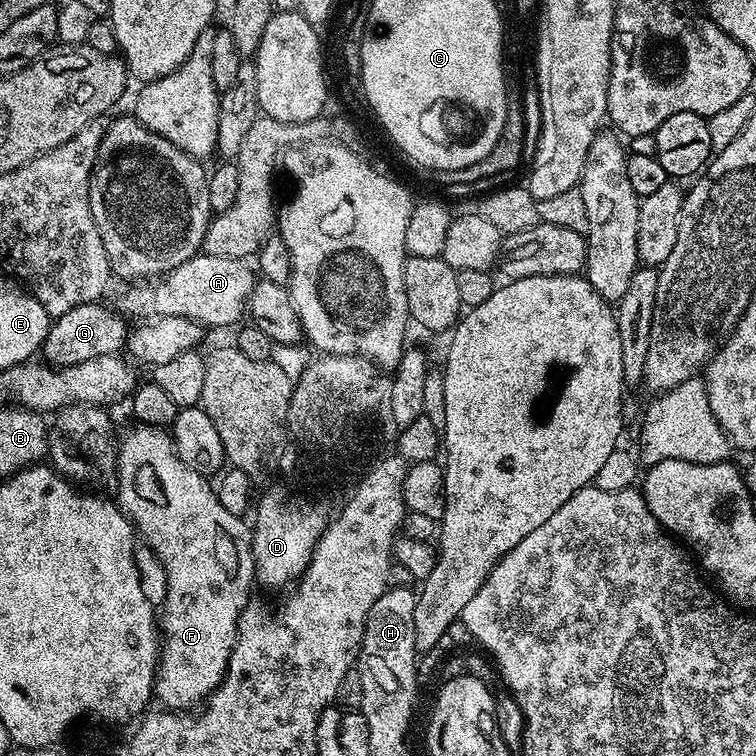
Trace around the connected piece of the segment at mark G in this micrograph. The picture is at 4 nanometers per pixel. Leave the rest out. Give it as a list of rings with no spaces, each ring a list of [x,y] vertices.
[[[104,302],[83,304],[55,317],[44,339],[43,359],[56,368],[65,368],[71,364],[86,362],[90,358],[117,355],[125,347],[130,324],[115,307],[112,308],[107,308]]]

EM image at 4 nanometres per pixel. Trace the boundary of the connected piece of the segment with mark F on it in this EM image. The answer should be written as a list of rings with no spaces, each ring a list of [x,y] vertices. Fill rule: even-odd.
[[[136,426],[133,432],[125,434],[124,441],[119,441],[118,451],[116,453],[116,462],[114,465],[115,480],[116,493],[114,493],[114,499],[116,503],[119,504],[120,509],[132,521],[137,533],[143,539],[145,536],[148,539],[149,546],[156,551],[156,556],[160,559],[161,566],[164,567],[164,580],[168,583],[168,589],[164,592],[164,613],[161,611],[158,616],[158,624],[162,629],[162,651],[156,673],[154,696],[157,701],[161,700],[164,703],[161,705],[165,709],[188,710],[207,700],[208,695],[224,681],[224,671],[228,668],[230,654],[234,650],[238,620],[242,614],[242,610],[247,606],[250,597],[253,595],[252,588],[254,589],[256,563],[254,562],[254,554],[252,553],[252,533],[249,525],[246,523],[245,517],[237,516],[232,508],[222,506],[222,502],[218,502],[215,487],[211,483],[208,485],[209,477],[205,473],[186,467],[182,462],[182,458],[178,458],[172,437],[165,429]]]

